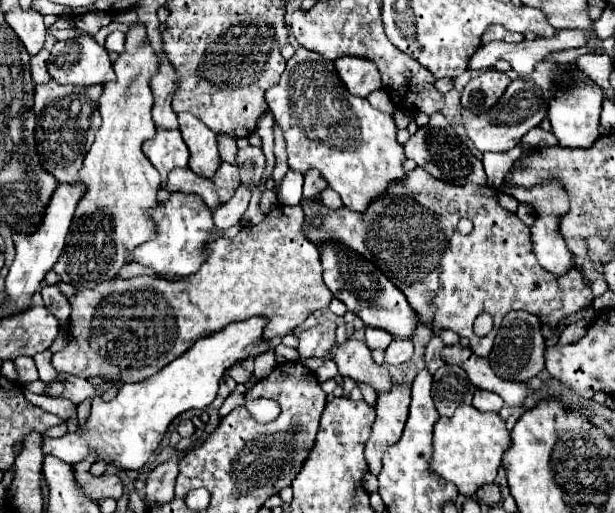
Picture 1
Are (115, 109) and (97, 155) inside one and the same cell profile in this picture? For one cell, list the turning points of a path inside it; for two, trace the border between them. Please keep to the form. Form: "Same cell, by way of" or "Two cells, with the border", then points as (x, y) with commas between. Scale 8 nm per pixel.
Same cell, by way of (106, 132)

